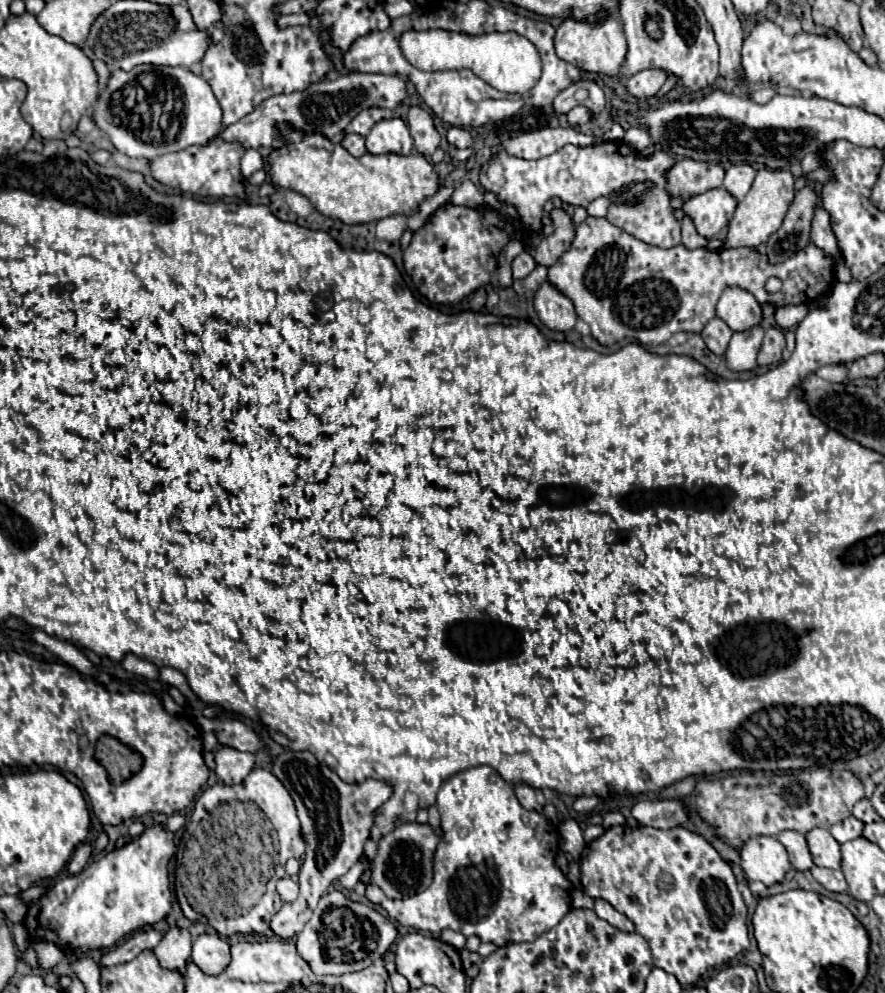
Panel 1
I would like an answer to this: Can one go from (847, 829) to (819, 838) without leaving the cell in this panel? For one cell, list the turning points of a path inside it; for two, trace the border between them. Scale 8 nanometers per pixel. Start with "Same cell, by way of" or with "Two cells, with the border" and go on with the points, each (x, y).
Two cells, with the border (829, 829), (830, 834), (832, 834), (832, 836), (836, 839), (836, 842), (839, 842), (841, 845)

